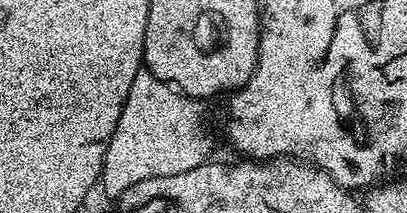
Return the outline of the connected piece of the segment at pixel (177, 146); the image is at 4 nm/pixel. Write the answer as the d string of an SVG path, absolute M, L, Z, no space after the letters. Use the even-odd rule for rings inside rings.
M142 69L135 73L135 81L131 81L123 113L115 125L115 133L111 133L111 141L107 145L107 153L101 166L99 184L102 192L109 197L120 197L125 189L139 181L151 177L170 177L171 174L184 173L187 169L206 163L213 143L209 140L209 131L205 128L205 111L201 107L204 106L198 100L190 95L182 95L177 88L155 77L149 70Z

